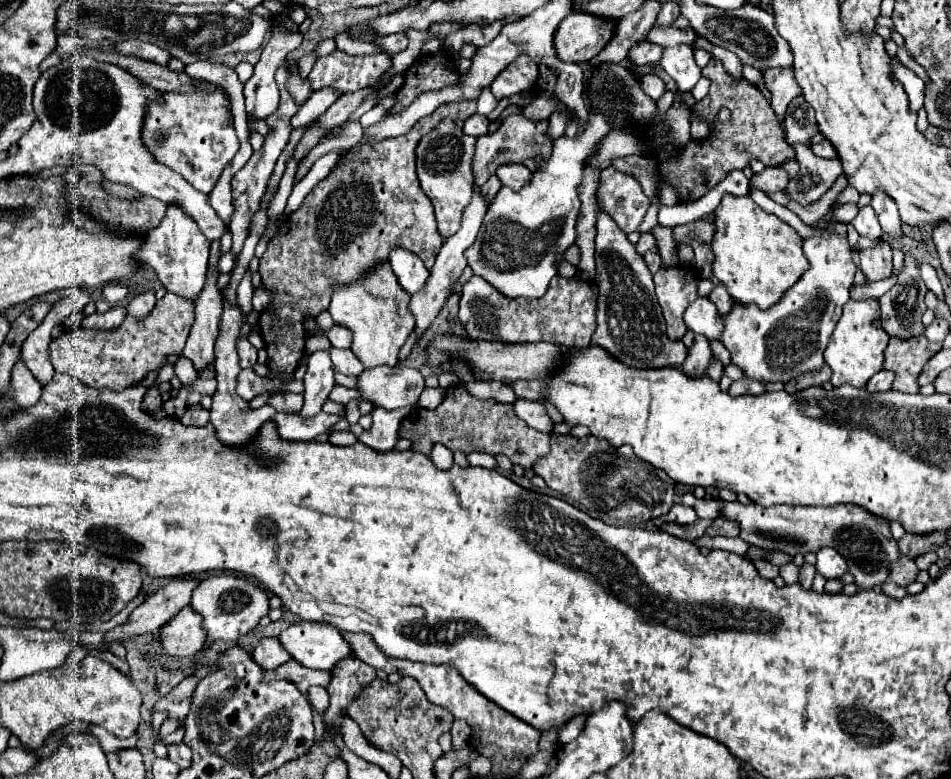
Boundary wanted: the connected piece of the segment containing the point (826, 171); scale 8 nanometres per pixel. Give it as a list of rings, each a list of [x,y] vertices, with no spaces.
[[[796,144],[796,160],[800,162],[800,172],[786,186],[786,196],[802,206],[812,206],[818,202],[842,174],[842,164],[838,160],[818,158],[810,148]]]

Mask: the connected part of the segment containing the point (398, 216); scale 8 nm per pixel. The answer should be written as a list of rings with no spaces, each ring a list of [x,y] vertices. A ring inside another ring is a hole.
[[[462,100],[462,102],[450,102],[446,106],[440,106],[434,114],[422,118],[416,122],[414,128],[410,128],[406,134],[398,138],[384,138],[374,144],[356,144],[348,150],[346,158],[324,178],[318,182],[316,188],[310,190],[310,194],[304,198],[302,206],[290,214],[288,222],[280,228],[280,232],[268,242],[268,248],[264,256],[260,258],[260,276],[262,284],[276,292],[274,302],[268,306],[268,310],[262,310],[258,328],[266,342],[268,350],[268,366],[274,372],[274,378],[280,378],[288,382],[292,378],[292,372],[298,368],[298,362],[304,354],[304,316],[312,314],[318,316],[322,310],[330,304],[332,284],[344,284],[360,278],[370,266],[382,262],[388,258],[390,248],[402,246],[414,254],[418,254],[426,268],[430,270],[434,266],[436,254],[442,246],[442,236],[438,234],[434,208],[430,198],[426,198],[424,190],[420,188],[418,176],[416,176],[416,154],[414,148],[418,146],[420,138],[428,134],[442,118],[470,118],[476,114],[476,100]]]

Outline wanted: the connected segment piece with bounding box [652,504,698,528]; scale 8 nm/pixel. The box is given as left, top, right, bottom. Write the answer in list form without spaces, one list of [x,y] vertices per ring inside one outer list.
[[[674,504],[666,516],[662,516],[662,518],[654,518],[654,520],[652,520],[652,524],[654,524],[654,526],[658,526],[658,528],[660,528],[662,524],[666,524],[666,522],[692,524],[696,518],[698,518],[698,516],[696,516],[694,508],[690,508],[690,506],[684,506],[684,504]]]

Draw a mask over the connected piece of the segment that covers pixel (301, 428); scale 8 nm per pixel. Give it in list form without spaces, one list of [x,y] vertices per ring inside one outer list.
[[[320,412],[312,418],[302,418],[300,414],[276,414],[272,420],[278,424],[278,434],[286,440],[314,440],[318,434],[330,432],[336,422],[346,418],[346,414],[330,416]]]

